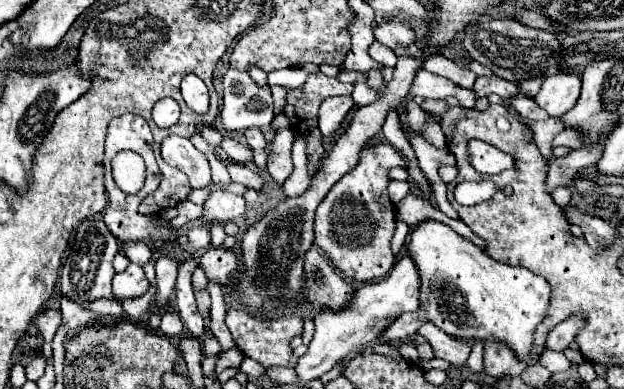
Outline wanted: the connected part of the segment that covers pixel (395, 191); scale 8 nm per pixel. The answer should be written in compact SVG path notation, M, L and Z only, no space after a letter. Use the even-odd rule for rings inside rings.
M390 181L390 199L392 202L398 203L398 201L402 201L406 195L408 195L408 181Z

